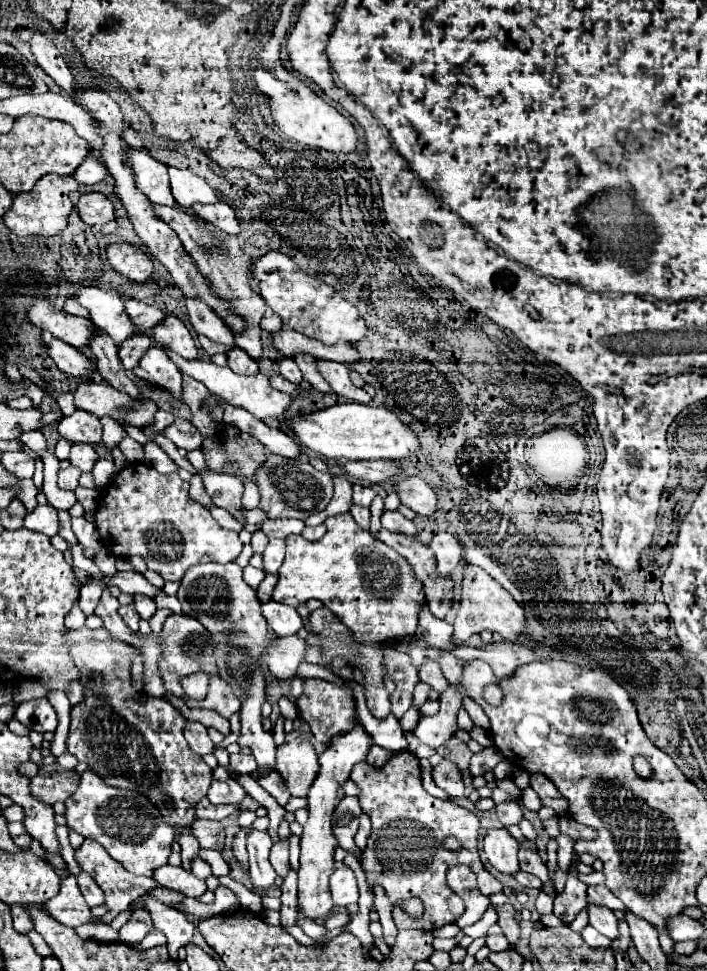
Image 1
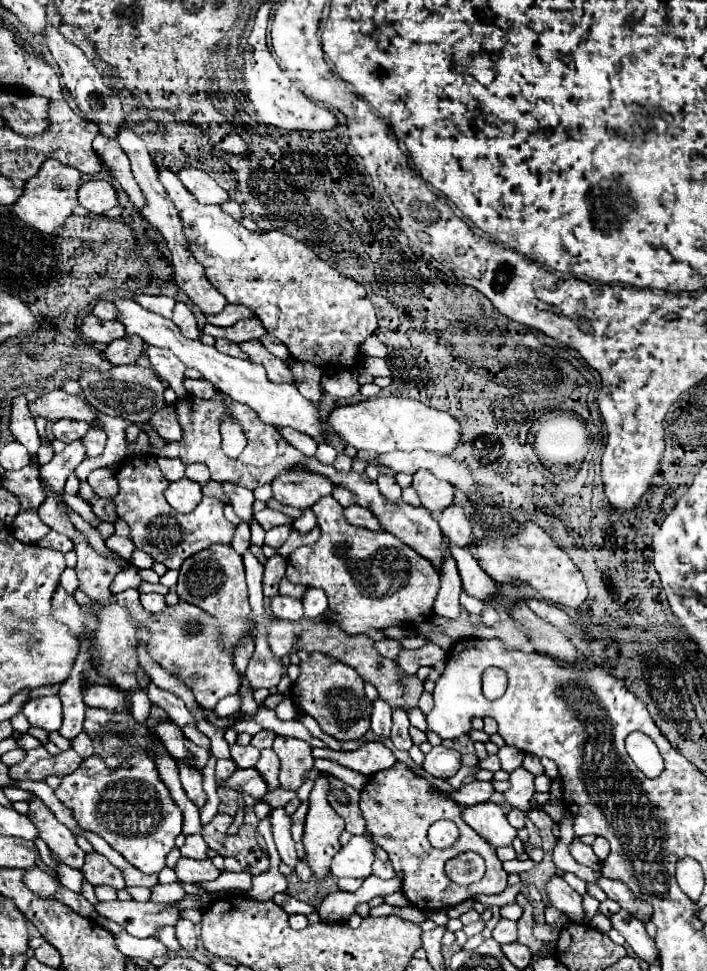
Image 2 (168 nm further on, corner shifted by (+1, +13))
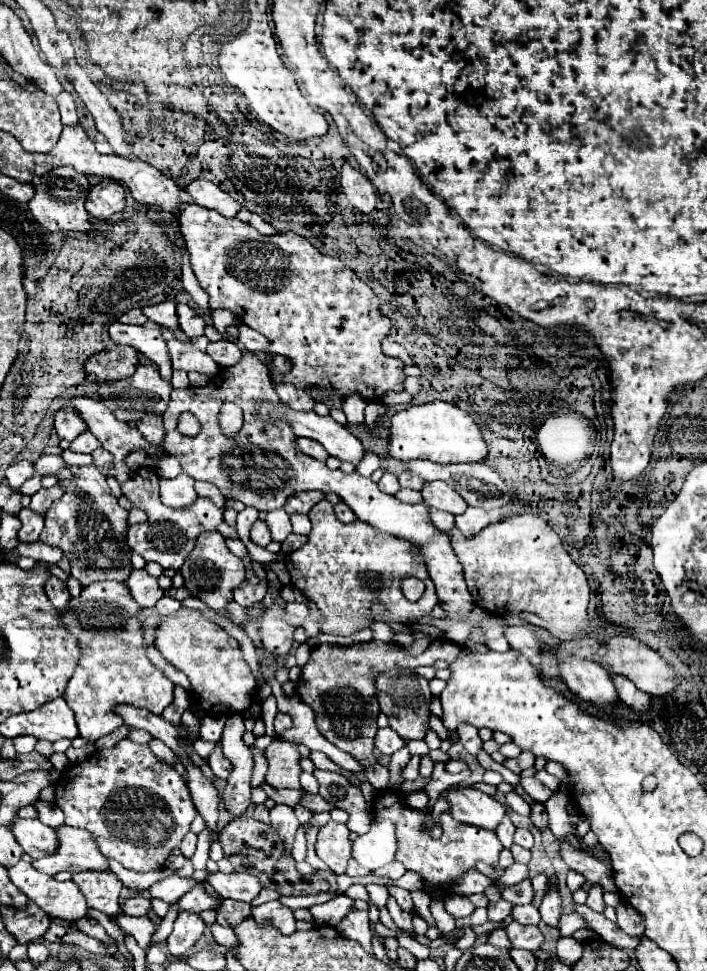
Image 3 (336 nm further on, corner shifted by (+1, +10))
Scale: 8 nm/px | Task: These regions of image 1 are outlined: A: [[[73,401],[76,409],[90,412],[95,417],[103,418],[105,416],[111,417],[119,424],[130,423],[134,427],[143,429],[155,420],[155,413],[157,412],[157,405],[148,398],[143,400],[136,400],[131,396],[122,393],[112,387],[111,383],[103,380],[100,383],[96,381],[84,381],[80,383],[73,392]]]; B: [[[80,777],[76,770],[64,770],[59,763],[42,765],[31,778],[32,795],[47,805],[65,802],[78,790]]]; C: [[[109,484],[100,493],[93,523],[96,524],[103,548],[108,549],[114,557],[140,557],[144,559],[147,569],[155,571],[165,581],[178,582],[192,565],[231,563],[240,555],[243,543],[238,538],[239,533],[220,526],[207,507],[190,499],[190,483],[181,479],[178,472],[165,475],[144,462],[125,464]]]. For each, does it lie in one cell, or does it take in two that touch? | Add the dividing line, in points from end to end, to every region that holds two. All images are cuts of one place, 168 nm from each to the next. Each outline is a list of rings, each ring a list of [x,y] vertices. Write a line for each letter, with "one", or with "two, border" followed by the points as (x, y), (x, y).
A: one
B: one
C: one

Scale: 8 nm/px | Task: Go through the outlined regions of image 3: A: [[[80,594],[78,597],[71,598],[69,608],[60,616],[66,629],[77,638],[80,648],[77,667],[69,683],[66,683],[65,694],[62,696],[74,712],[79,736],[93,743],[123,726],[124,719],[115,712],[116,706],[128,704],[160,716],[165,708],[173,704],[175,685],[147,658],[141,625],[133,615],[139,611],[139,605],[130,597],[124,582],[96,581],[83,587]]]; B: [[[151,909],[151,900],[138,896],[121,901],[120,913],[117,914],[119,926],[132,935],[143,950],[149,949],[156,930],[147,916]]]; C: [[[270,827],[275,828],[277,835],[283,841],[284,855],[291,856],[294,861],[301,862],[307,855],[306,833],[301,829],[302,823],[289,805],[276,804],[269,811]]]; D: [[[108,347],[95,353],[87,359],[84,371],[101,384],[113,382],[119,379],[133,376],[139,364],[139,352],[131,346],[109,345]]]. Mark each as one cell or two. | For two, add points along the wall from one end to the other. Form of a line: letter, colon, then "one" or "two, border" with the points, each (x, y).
A: one
B: two, border (120, 912), (132, 916), (146, 916)
C: two, border (299, 825), (292, 841), (290, 855)
D: one

